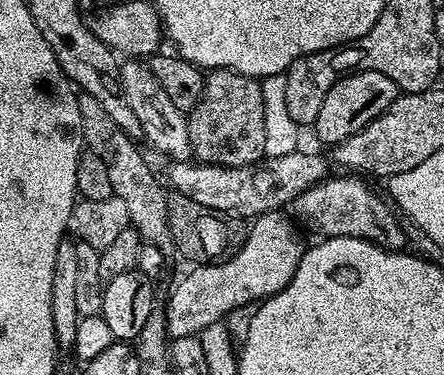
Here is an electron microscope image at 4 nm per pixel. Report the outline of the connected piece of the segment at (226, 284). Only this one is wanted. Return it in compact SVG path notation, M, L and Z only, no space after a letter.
M279 209L259 215L251 225L239 253L225 260L197 264L177 283L164 307L171 338L195 338L210 324L221 322L232 309L276 295L293 280L306 250L295 220Z

